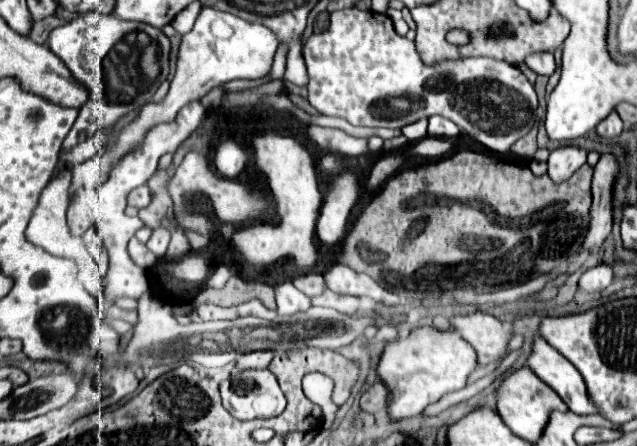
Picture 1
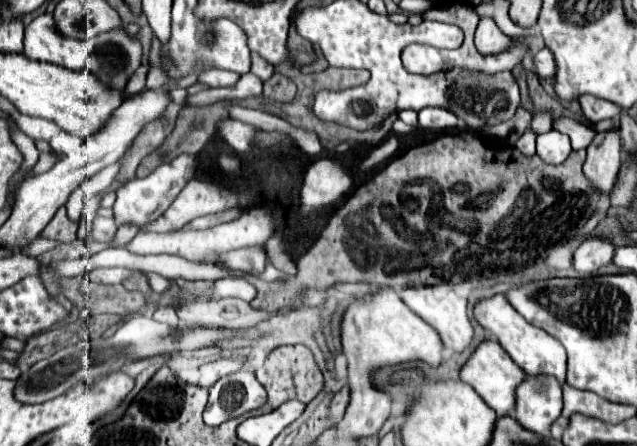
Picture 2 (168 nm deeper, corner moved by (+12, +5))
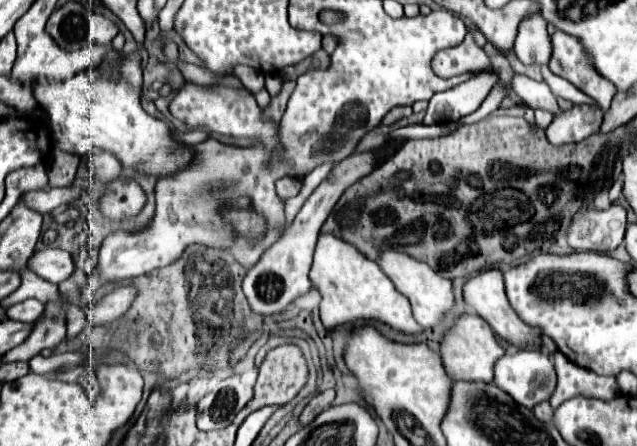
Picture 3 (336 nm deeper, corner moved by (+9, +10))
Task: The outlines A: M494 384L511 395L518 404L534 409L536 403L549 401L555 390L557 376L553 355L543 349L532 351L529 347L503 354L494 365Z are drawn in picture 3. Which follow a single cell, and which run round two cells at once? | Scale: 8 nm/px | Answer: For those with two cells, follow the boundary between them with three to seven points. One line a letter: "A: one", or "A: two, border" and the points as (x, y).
A: one

